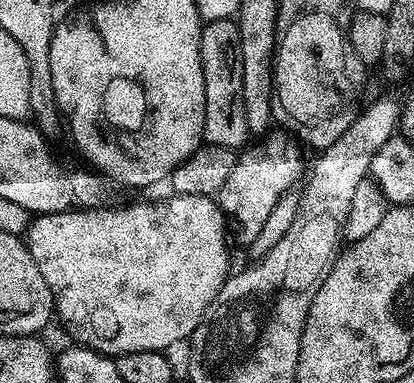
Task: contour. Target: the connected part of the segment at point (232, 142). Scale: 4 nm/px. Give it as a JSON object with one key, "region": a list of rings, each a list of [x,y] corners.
{"region":[[[232,18],[204,22],[200,31],[200,59],[206,84],[206,116],[203,141],[239,151],[250,141],[246,124],[246,104],[242,100],[242,36]]]}

